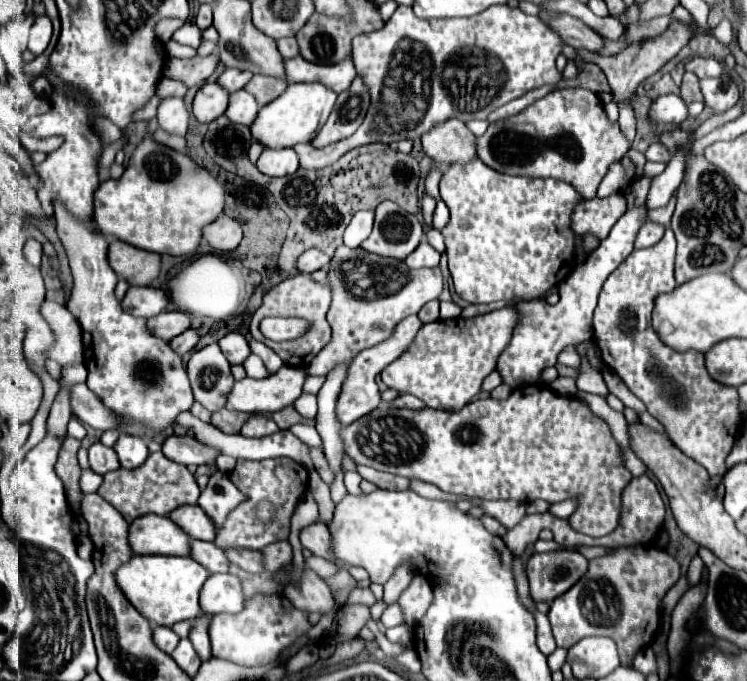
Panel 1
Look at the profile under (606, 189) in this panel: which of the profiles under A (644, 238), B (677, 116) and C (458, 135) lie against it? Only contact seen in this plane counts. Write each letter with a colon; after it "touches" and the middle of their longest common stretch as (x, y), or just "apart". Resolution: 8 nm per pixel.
A: apart
B: apart
C: apart

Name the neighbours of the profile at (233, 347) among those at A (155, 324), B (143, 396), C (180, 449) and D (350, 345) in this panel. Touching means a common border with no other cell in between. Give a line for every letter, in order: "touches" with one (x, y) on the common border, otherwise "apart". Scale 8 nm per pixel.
A: apart
B: apart
C: apart
D: apart

